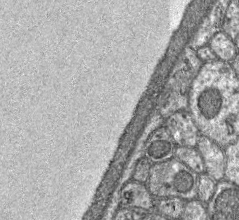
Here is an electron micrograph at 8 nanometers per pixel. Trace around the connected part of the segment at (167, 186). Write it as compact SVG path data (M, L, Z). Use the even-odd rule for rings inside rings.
M173 156L167 161L151 164L149 177L145 184L155 199L179 197L190 201L198 197L198 177L199 174Z

